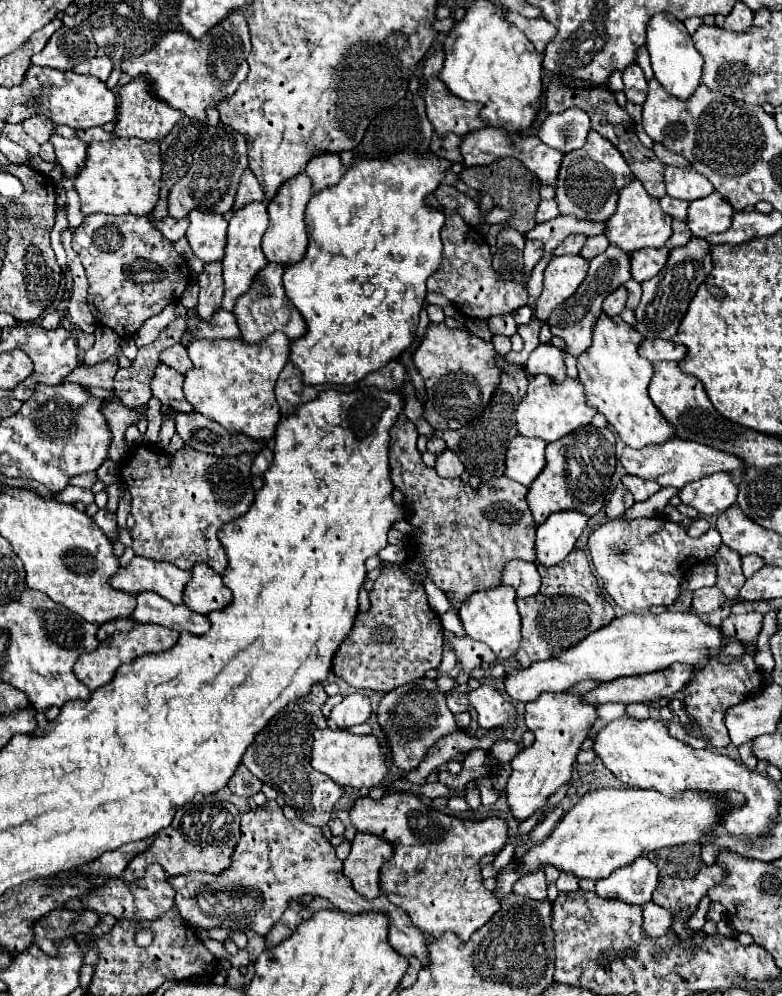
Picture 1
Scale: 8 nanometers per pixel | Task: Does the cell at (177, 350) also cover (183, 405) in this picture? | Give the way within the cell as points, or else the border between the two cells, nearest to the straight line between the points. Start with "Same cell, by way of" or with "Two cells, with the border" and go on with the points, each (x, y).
Two cells, with the border (161, 362), (164, 365), (167, 365), (170, 369), (175, 369), (176, 371), (178, 371), (178, 373), (185, 375)

